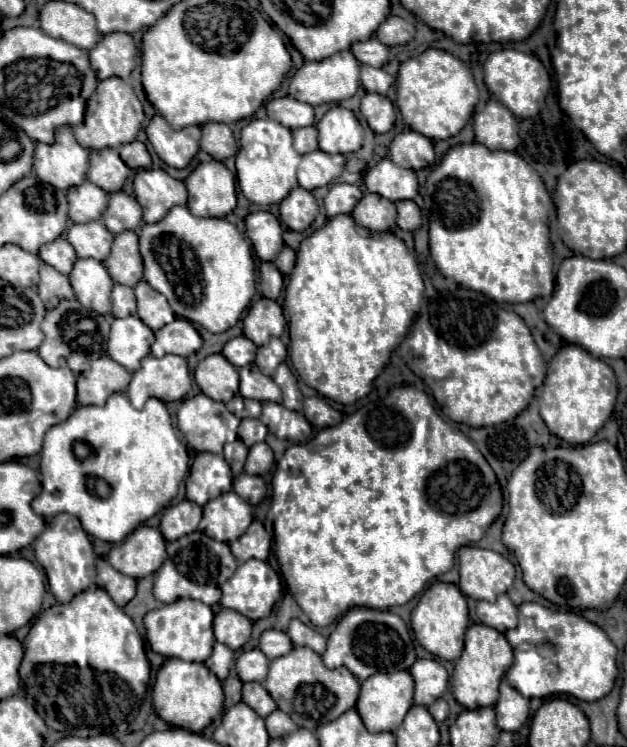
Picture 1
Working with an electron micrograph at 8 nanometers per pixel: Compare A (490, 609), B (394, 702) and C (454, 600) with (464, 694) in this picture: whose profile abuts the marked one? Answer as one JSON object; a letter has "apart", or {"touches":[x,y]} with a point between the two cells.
{"A":{"touches":[490,626]},"B":"apart","C":{"touches":[463,642]}}

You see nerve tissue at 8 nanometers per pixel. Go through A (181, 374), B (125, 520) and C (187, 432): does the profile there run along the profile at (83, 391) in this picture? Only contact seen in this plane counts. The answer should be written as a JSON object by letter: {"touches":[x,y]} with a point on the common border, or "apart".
{"A":{"touches":[129,383]},"B":{"touches":[106,400]},"C":"apart"}

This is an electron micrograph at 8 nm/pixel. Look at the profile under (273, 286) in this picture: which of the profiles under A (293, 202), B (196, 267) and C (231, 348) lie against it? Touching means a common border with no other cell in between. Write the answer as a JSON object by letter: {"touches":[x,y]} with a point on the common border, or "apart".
{"A":"apart","B":{"touches":[257,281]},"C":"apart"}

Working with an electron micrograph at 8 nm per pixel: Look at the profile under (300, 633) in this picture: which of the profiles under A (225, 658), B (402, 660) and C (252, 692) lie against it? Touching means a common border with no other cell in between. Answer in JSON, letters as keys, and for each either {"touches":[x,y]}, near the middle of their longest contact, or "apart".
{"A":"apart","B":{"touches":[325,645]},"C":"apart"}

